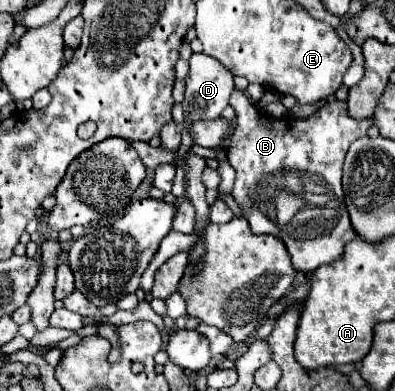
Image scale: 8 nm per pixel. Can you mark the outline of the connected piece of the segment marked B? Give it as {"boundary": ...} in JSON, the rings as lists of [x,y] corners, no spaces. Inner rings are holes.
{"boundary":[[[239,90],[231,94],[229,104],[237,114],[233,130],[225,140],[227,160],[237,172],[231,196],[241,206],[251,232],[281,238],[293,266],[303,274],[311,274],[321,264],[341,258],[343,246],[355,238],[341,190],[343,158],[353,140],[367,136],[373,118],[353,120],[347,114],[347,104],[333,100],[305,120],[273,120],[263,116],[263,112]],[[279,204],[289,204],[289,208],[295,210],[295,216],[277,218]]]}

